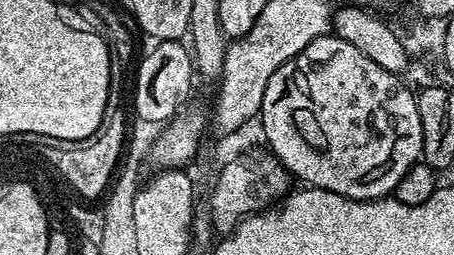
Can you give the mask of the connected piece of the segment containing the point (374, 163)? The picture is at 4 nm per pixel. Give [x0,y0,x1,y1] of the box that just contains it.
[261,34,423,200]

